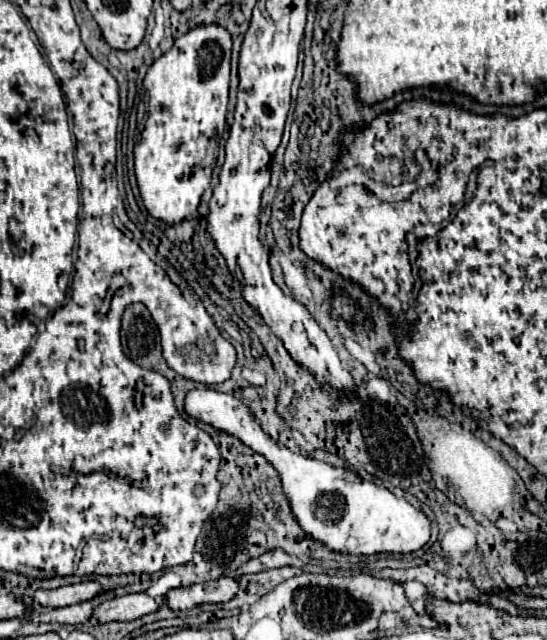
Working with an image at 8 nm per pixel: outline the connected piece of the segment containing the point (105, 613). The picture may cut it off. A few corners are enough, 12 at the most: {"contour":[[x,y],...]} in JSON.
{"contour":[[130,593],[94,609],[98,623],[134,621],[160,605],[148,593]]}

